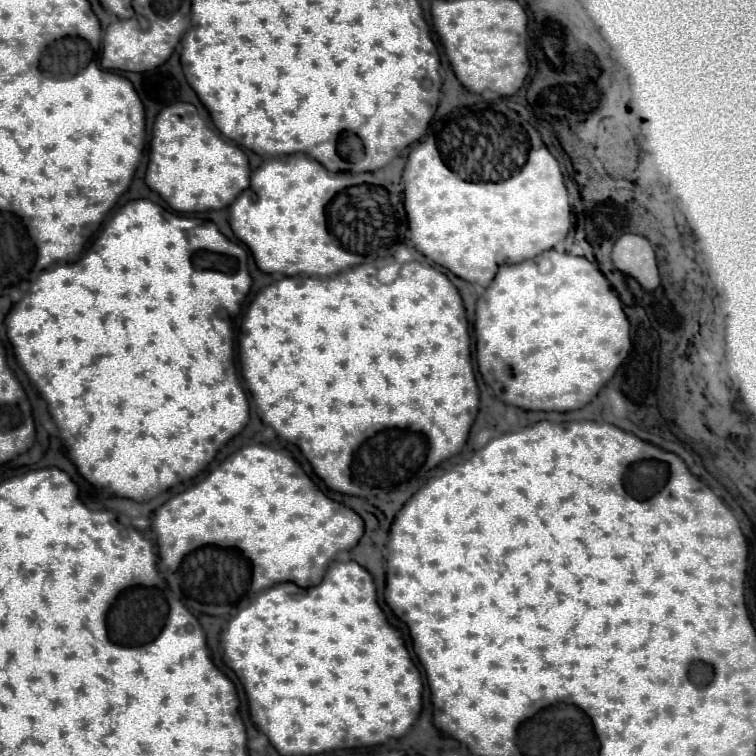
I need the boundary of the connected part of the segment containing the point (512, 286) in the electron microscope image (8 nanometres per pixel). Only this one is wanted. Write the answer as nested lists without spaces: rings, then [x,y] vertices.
[[[552,251],[552,269],[548,273],[540,273],[538,265],[532,259],[522,261],[518,265],[502,265],[498,269],[494,281],[490,283],[490,287],[484,291],[484,295],[476,303],[474,333],[476,333],[476,361],[478,361],[478,369],[484,377],[484,381],[494,381],[492,389],[500,401],[514,405],[514,407],[520,407],[524,411],[560,411],[560,413],[564,413],[564,411],[582,409],[584,405],[588,405],[596,397],[600,387],[608,379],[612,379],[612,375],[616,373],[616,369],[620,367],[620,363],[626,359],[626,355],[630,351],[630,325],[628,325],[628,319],[622,311],[622,303],[620,303],[616,291],[608,285],[606,277],[588,259],[568,255],[568,253],[556,253],[556,251]]]

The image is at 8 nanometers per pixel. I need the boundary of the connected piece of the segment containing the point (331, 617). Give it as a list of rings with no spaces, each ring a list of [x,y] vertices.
[[[354,561],[332,563],[328,567],[322,583],[316,585],[316,587],[310,587],[310,589],[296,587],[294,583],[278,583],[278,585],[262,591],[256,597],[256,601],[252,601],[246,609],[242,609],[228,623],[228,627],[220,635],[220,645],[224,649],[224,655],[222,655],[224,665],[228,665],[236,673],[240,683],[244,685],[252,721],[268,737],[268,741],[272,743],[272,747],[280,755],[320,755],[320,753],[334,751],[334,749],[374,747],[374,745],[380,745],[380,743],[384,743],[388,739],[402,737],[412,727],[412,723],[416,721],[416,717],[418,717],[418,713],[422,709],[422,679],[420,679],[420,671],[412,663],[400,633],[394,627],[390,627],[390,623],[386,621],[384,611],[378,607],[378,603],[376,603],[376,587],[374,587],[372,575],[364,567],[354,563]]]

